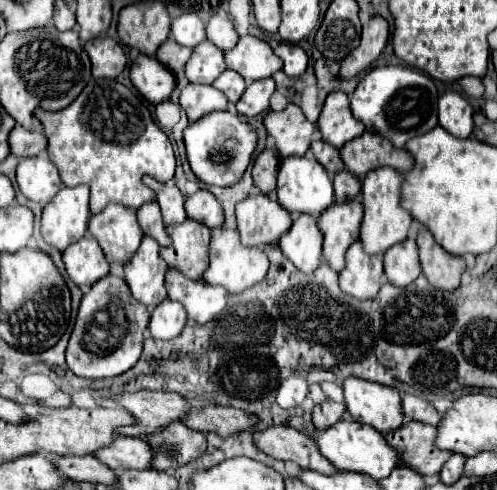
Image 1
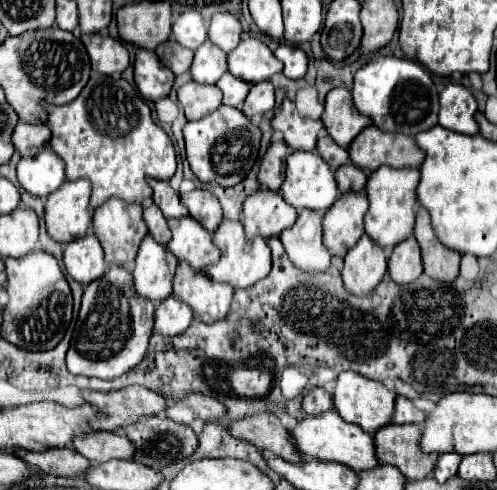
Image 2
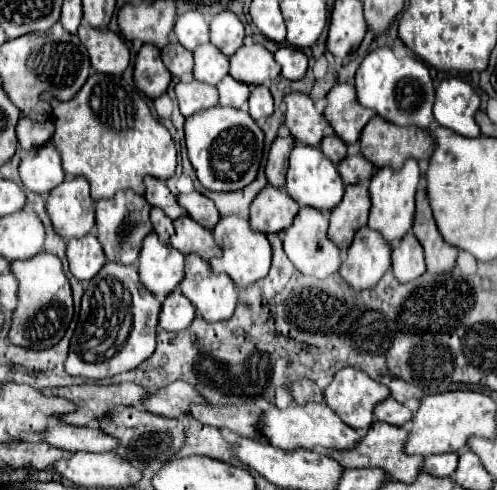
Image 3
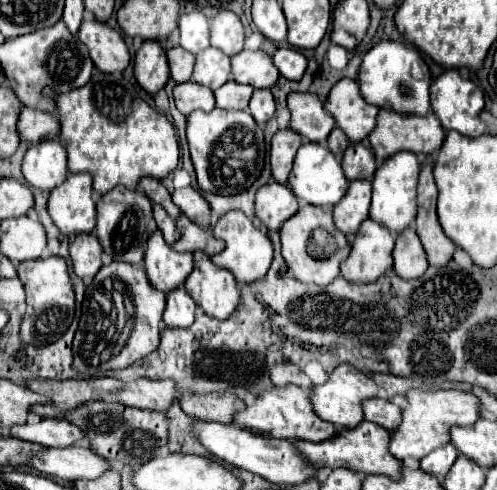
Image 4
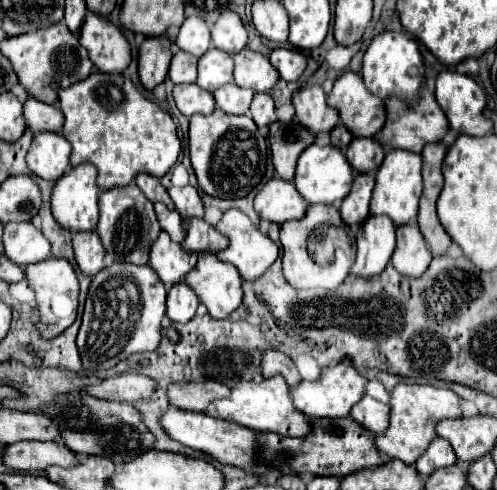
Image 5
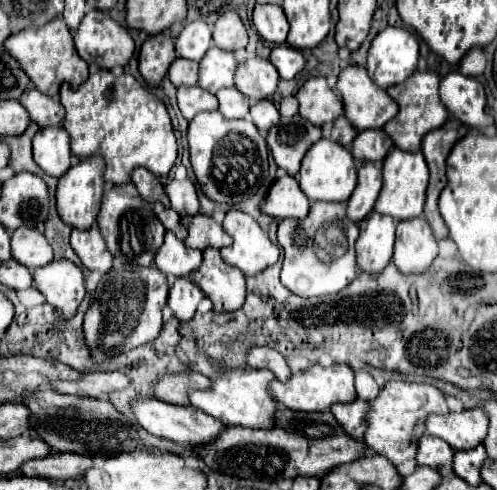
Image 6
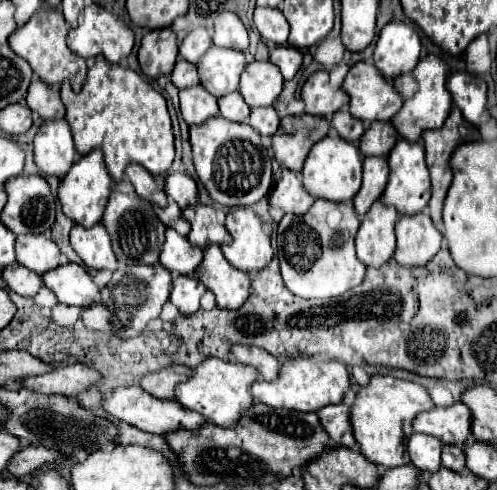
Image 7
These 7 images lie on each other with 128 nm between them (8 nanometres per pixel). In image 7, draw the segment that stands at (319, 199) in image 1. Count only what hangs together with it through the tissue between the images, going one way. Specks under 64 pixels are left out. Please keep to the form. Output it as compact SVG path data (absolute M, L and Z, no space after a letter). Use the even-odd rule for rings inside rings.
M326 136L324 140L316 142L304 162L302 168L302 182L304 188L314 198L324 198L332 202L350 202L354 194L358 192L362 184L362 156L360 150L346 140L340 140L340 136Z

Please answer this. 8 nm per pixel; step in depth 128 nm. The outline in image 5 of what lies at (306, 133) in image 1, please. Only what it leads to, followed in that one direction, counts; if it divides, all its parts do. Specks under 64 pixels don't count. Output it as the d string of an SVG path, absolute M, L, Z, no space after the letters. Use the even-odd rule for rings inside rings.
M320 86L302 88L292 96L292 104L298 122L314 134L330 132L340 120L338 112L326 104L326 94Z

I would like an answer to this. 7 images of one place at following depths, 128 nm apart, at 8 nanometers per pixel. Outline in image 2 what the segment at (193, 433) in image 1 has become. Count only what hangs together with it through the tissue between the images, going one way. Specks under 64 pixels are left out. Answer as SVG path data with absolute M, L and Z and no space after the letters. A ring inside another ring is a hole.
M154 416L154 418L142 420L140 424L128 426L126 436L128 436L128 440L132 440L136 444L136 460L150 468L156 468L156 470L192 456L198 448L198 436L194 434L194 430L190 426L184 426L170 418L160 418L160 416Z

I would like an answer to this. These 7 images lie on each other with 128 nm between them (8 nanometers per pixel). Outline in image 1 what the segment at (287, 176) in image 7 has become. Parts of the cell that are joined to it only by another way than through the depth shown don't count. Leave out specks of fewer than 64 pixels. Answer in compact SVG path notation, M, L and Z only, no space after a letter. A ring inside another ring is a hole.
M248 196L236 204L238 232L244 246L264 246L278 242L292 226L292 216L270 196Z

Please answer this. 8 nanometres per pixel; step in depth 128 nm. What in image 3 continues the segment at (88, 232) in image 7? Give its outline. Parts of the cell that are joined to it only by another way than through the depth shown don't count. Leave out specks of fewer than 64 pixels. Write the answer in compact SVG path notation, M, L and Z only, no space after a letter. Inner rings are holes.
M86 234L82 238L70 240L66 248L66 258L72 276L78 278L80 282L92 280L106 264L106 256L94 234Z

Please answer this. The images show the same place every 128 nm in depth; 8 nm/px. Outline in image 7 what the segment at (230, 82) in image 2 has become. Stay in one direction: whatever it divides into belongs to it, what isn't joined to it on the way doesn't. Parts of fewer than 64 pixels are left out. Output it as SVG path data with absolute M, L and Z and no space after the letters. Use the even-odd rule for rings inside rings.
M230 92L218 98L218 106L220 106L220 116L232 122L246 122L250 116L250 106L244 102L240 92Z

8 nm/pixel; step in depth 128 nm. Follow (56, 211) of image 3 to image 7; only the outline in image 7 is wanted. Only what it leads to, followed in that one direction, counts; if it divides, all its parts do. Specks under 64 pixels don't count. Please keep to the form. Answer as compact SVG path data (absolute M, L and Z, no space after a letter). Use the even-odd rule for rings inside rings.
M92 150L90 154L82 156L78 162L74 162L70 172L60 180L58 200L62 204L62 212L70 220L74 220L76 224L80 224L84 228L92 228L94 224L98 224L102 220L104 208L106 208L106 202L108 202L108 196L110 196L110 184L112 184L112 178L106 172L102 152Z

